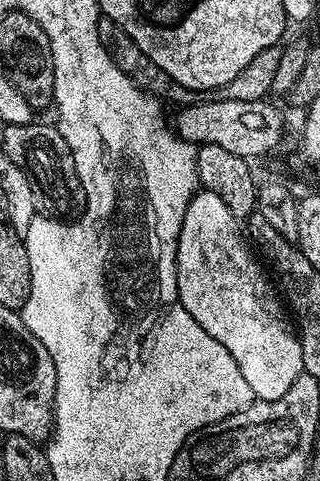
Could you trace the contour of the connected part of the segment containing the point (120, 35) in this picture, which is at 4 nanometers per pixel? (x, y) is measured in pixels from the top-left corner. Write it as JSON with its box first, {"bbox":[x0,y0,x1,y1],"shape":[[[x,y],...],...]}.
{"bbox":[97,17,282,105],"shape":[[[102,17],[97,21],[97,28],[99,29],[99,41],[108,49],[109,56],[113,58],[115,65],[119,65],[119,69],[123,69],[123,73],[127,73],[131,81],[135,81],[138,87],[142,87],[143,90],[157,96],[158,99],[162,101],[170,99],[171,102],[177,103],[176,105],[206,103],[220,99],[231,101],[265,99],[271,92],[271,81],[275,77],[275,68],[279,65],[279,57],[282,53],[280,46],[263,49],[263,53],[259,53],[259,57],[255,57],[255,61],[251,61],[251,65],[247,65],[247,69],[243,69],[243,73],[239,73],[235,81],[227,81],[227,85],[219,89],[192,91],[179,85],[171,77],[167,77],[167,73],[163,73],[163,69],[159,69],[159,65],[155,65],[155,61],[151,61],[151,57],[147,57],[147,53],[143,53],[143,49],[139,49],[139,45],[135,45],[135,41],[131,41],[131,37],[127,37],[127,33],[123,33],[123,29],[119,29],[115,21]]]}

